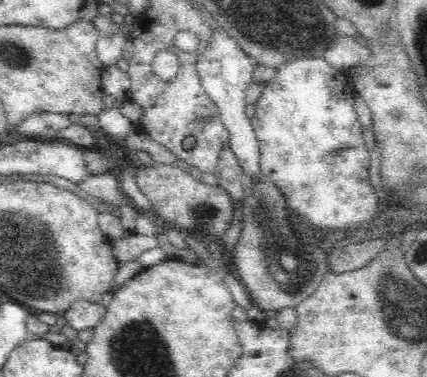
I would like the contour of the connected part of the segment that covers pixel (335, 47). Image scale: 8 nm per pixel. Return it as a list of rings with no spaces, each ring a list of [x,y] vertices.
[[[335,36],[325,50],[325,60],[337,70],[351,70],[355,64],[369,60],[371,52],[351,36]]]

